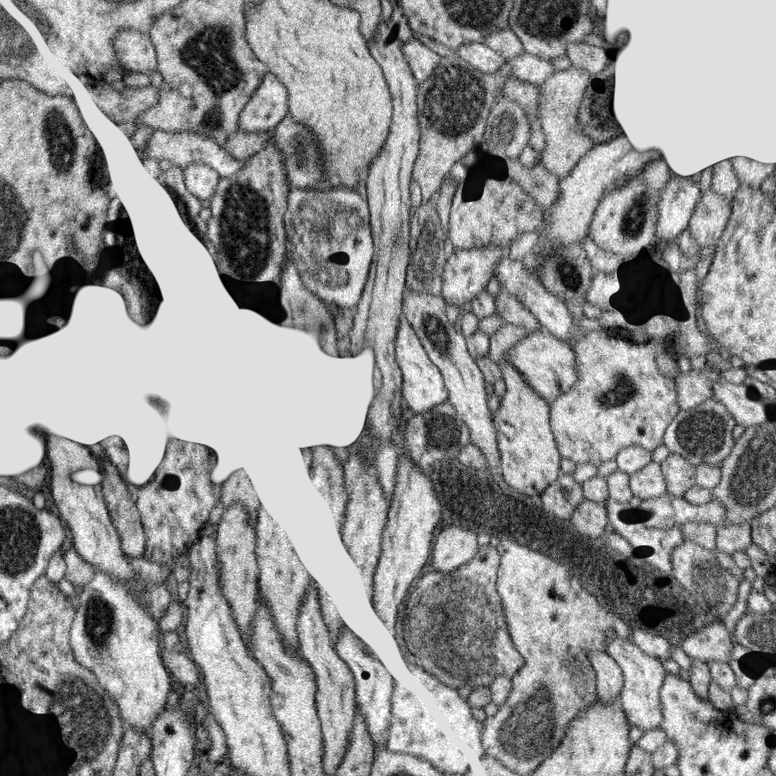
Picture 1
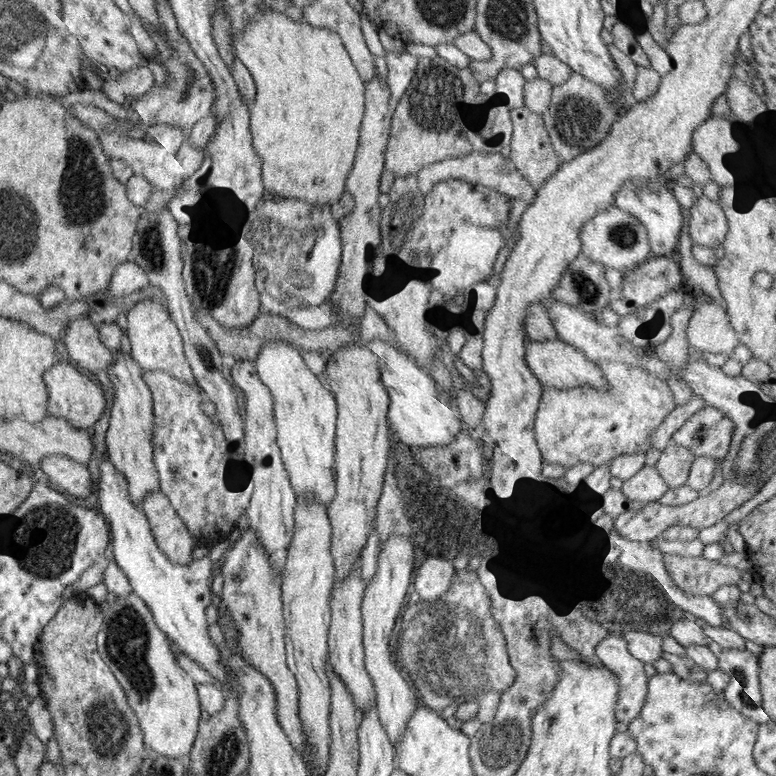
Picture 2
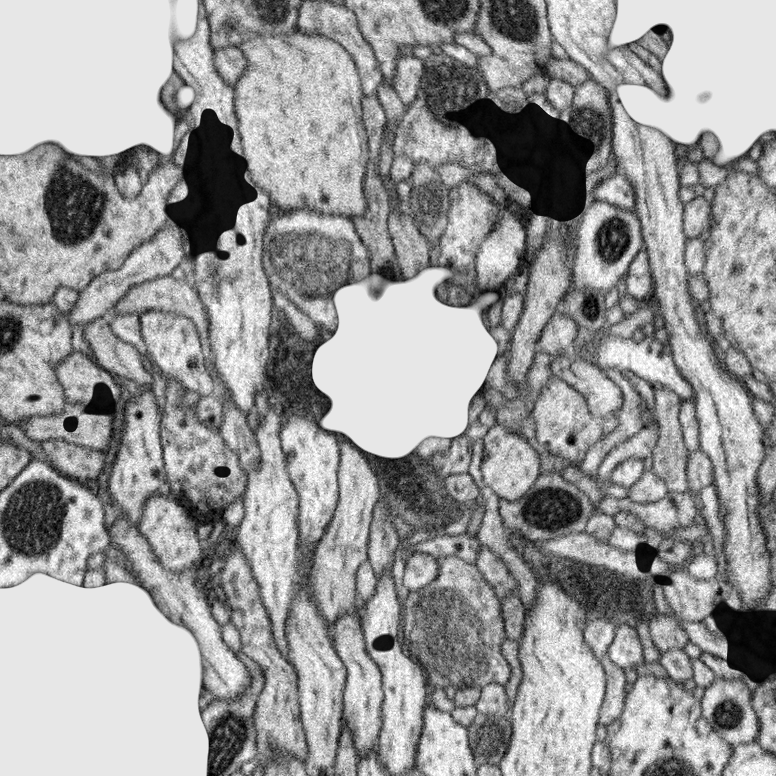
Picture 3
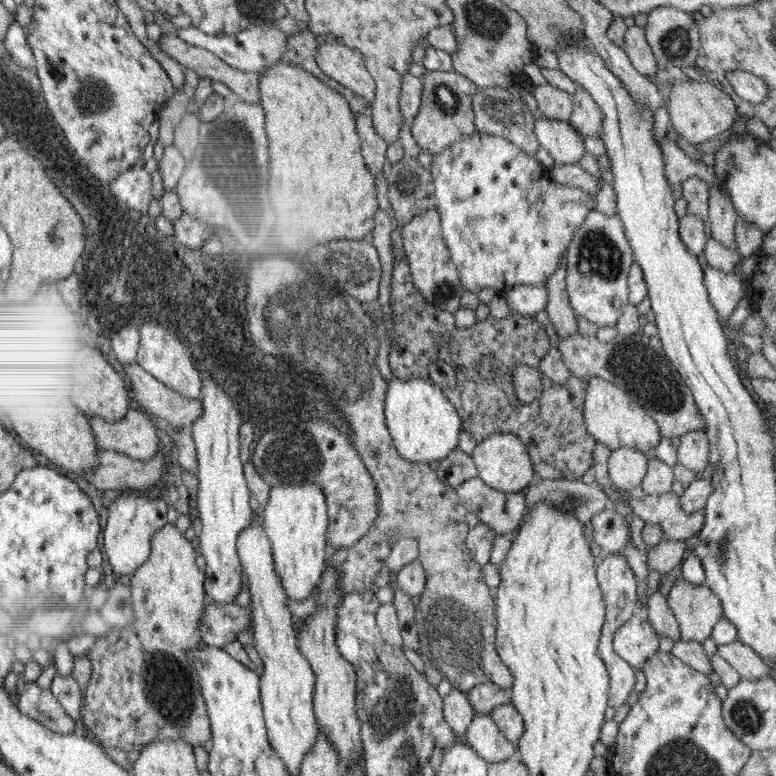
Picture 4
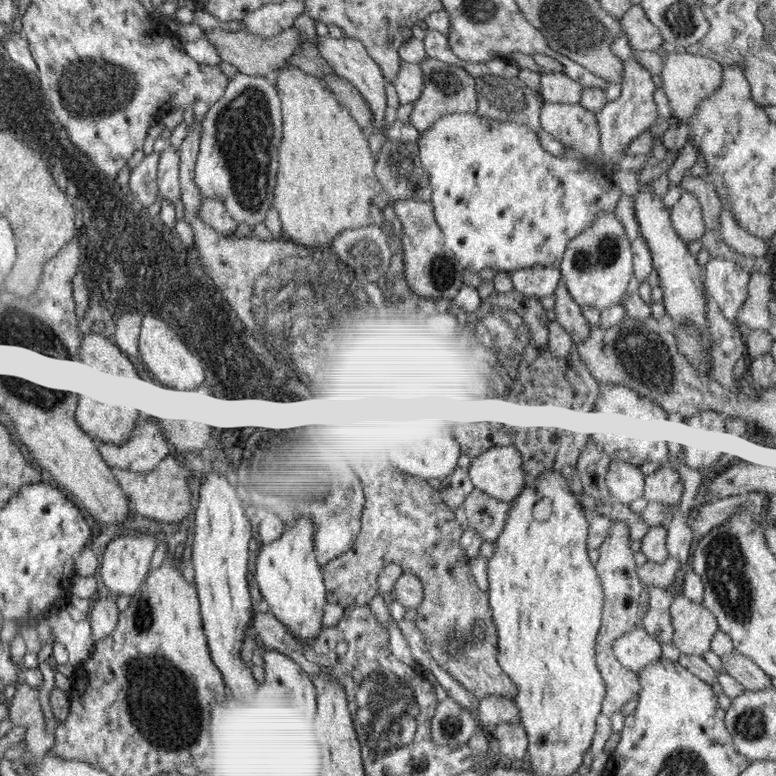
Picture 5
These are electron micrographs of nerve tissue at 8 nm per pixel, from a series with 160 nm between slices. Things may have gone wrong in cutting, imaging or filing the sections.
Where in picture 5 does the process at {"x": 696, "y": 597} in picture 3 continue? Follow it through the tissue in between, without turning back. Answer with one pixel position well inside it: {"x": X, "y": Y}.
{"x": 694, "y": 627}

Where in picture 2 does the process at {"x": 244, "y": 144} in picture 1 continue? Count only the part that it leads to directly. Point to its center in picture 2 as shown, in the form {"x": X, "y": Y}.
{"x": 49, "y": 213}

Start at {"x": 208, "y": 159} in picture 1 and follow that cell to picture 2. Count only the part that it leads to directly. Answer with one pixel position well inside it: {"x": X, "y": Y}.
{"x": 167, "y": 166}

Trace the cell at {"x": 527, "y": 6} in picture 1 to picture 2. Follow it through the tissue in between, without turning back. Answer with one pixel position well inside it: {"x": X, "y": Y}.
{"x": 504, "y": 16}

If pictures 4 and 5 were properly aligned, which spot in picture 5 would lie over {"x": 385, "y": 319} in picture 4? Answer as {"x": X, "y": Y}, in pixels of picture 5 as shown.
{"x": 387, "y": 304}

